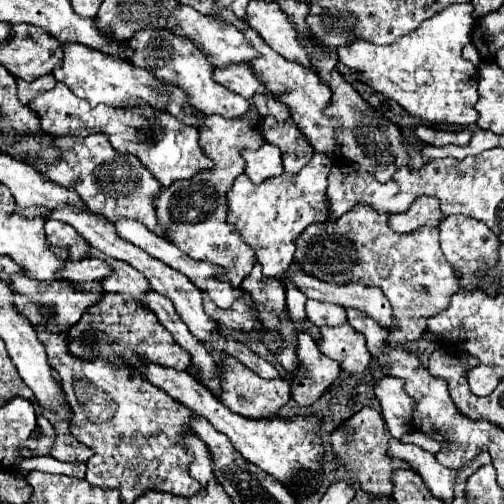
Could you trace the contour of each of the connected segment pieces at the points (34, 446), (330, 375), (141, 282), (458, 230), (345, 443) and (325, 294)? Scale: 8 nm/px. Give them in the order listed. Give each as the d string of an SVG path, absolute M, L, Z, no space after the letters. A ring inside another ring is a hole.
M37 412L37 430L31 436L31 444L25 448L31 448L33 456L51 456L51 448L55 442L55 432L49 424L49 420L43 416L43 412Z
M307 330L297 332L299 342L299 366L305 366L309 372L303 376L301 372L291 376L291 398L299 406L311 406L339 376L341 364L319 352L311 334Z
M91 248L91 258L103 258L103 260L107 260L107 262L113 266L113 270L115 270L115 274L109 274L109 276L103 280L103 288L105 288L107 292L121 292L121 294L125 294L125 300L135 300L135 302L139 302L139 304L145 306L145 296L147 296L153 288L151 288L151 284L149 284L149 280L147 280L141 272L137 272L137 268L129 266L127 262L113 260L113 258L105 256L103 252L99 252L99 250L95 250L95 248Z
M447 216L441 224L441 250L445 254L445 258L449 258L451 264L457 266L457 272L461 276L461 288L481 288L487 294L497 294L497 288L485 288L481 284L477 284L477 270L479 266L489 266L497 262L497 248L499 248L499 238L479 220L469 218L469 216Z
M363 408L357 414L353 414L349 420L345 420L341 426L337 426L331 432L331 448L333 448L337 464L345 466L345 470L355 476L361 490L371 492L371 494L391 496L393 494L391 476L399 468L409 468L409 464L405 464L403 460L389 458L385 454L385 450L387 450L385 422L383 422L381 414L377 410L373 410L373 408Z
M285 270L283 280L291 280L307 298L319 300L319 302L331 302L339 304L343 308L355 308L359 312L365 312L367 316L375 318L381 326L391 328L391 306L383 292L375 286L363 286L363 284L327 284L321 280L315 280L313 276L307 276L305 272L297 270Z

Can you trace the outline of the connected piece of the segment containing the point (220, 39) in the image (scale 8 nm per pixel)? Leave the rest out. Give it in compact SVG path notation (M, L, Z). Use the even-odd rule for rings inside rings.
M179 6L173 14L171 14L171 32L177 36L185 36L189 40L195 40L195 44L207 54L207 58L211 60L213 66L217 68L225 68L229 64L245 64L249 60L259 58L259 52L249 44L249 40L243 36L241 30L237 30L233 24L221 22L221 20L213 20L197 10L193 10L191 6Z

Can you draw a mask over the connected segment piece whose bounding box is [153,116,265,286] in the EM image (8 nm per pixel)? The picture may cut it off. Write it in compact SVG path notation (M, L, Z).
M205 116L203 126L199 128L199 146L203 154L213 162L213 166L197 172L189 180L177 180L175 184L161 188L153 202L165 238L195 260L207 260L221 266L223 272L217 278L227 280L233 286L239 286L243 282L257 258L255 250L247 246L241 232L235 232L235 228L227 224L227 190L231 188L235 178L243 174L241 150L257 150L263 142L261 122L245 118L227 120L223 116Z

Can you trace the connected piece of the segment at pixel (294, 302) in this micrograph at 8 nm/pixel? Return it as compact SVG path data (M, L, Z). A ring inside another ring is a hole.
M287 282L287 312L289 312L289 318L291 322L307 322L307 316L305 316L305 302L307 298L291 284Z

